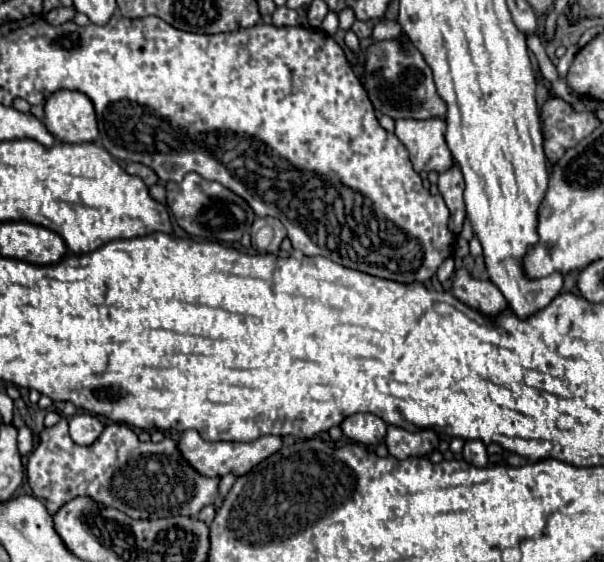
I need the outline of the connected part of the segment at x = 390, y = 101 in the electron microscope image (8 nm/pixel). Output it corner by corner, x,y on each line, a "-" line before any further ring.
385,40
385,42
381,42
381,48
385,48
387,58
379,60
375,56
373,46
369,46
367,48
367,60
363,64
363,68
365,68
363,86
367,90
367,96
369,96
375,112
391,116
393,120
401,120
401,118
417,118
417,120
445,118
447,106
437,94
437,88
435,88
435,82
431,76
431,68
427,66
421,52
409,40
405,44
399,40

